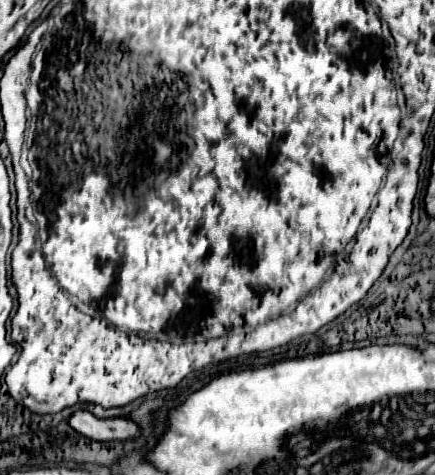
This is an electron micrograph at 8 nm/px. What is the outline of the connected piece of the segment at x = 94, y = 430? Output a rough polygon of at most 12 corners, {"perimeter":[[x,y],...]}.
{"perimeter":[[77,410],[69,424],[83,436],[137,440],[141,426],[131,418],[95,418]]}

